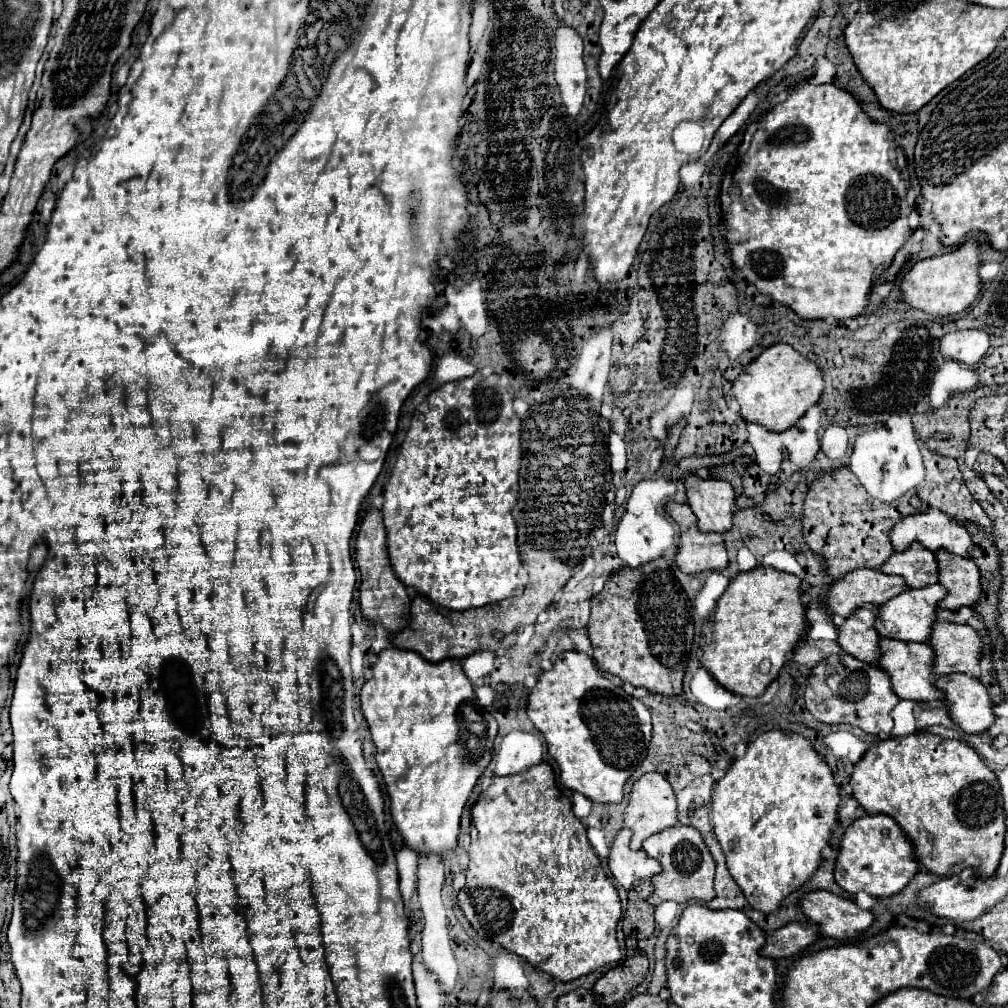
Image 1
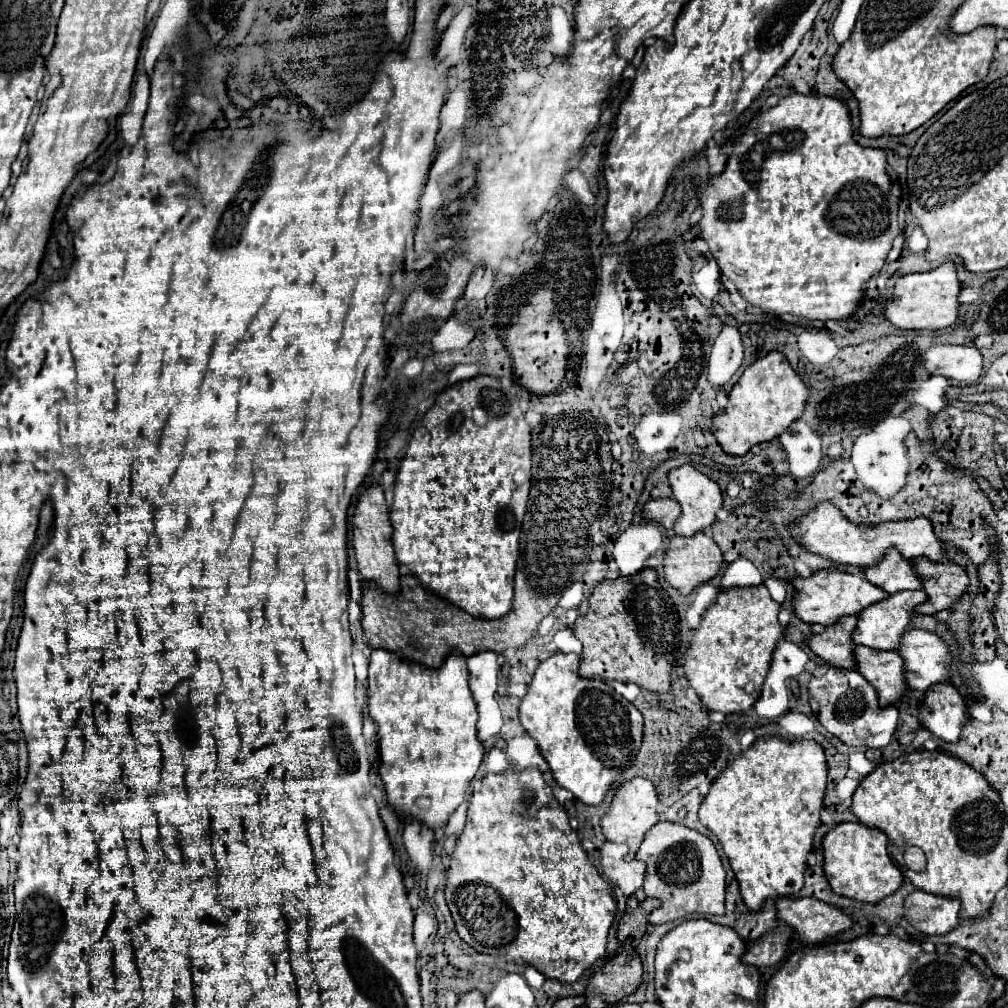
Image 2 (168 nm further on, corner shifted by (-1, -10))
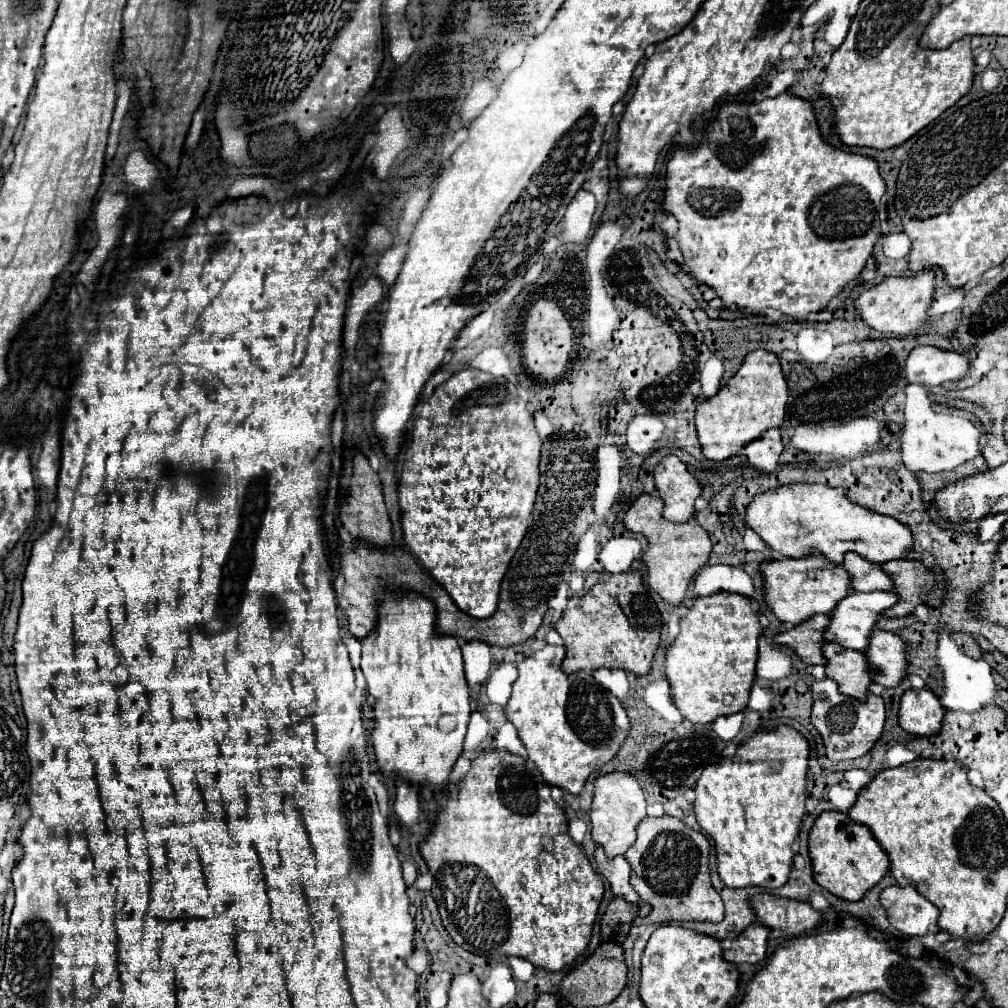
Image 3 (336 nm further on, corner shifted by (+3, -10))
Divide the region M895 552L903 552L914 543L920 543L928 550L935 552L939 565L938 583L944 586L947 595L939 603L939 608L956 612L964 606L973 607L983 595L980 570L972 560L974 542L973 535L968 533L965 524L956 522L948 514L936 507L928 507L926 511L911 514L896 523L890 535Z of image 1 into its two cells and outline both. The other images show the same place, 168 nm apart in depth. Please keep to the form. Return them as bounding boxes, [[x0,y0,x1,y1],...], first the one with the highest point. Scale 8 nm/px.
[[890,507,974,558],[935,549,983,612]]

